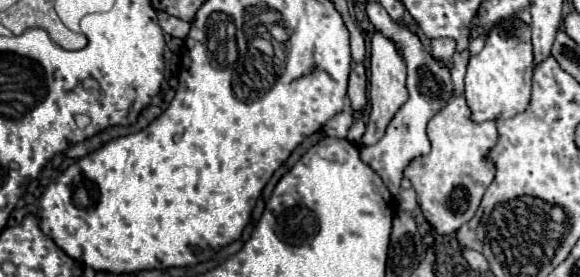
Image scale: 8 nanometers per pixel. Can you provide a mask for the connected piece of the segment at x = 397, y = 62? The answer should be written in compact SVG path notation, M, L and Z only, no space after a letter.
M375 31L371 37L371 115L367 131L363 135L363 147L377 143L387 129L387 123L393 119L395 111L407 101L405 89L405 59L399 53L399 47L393 39L385 37L381 31Z

